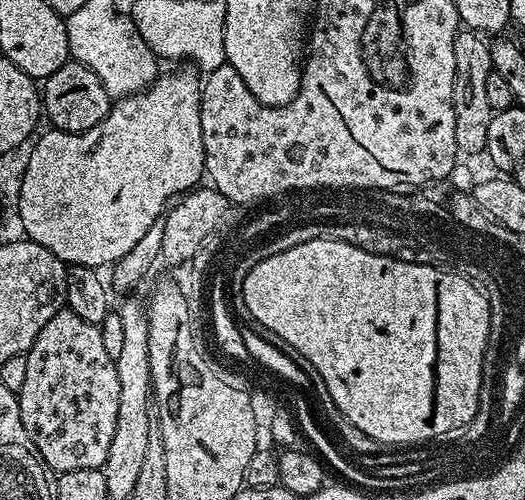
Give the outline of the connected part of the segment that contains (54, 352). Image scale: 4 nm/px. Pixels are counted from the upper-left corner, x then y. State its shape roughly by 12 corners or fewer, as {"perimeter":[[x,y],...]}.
{"perimeter":[[57,312],[24,354],[27,438],[54,473],[104,469],[119,374]]}

